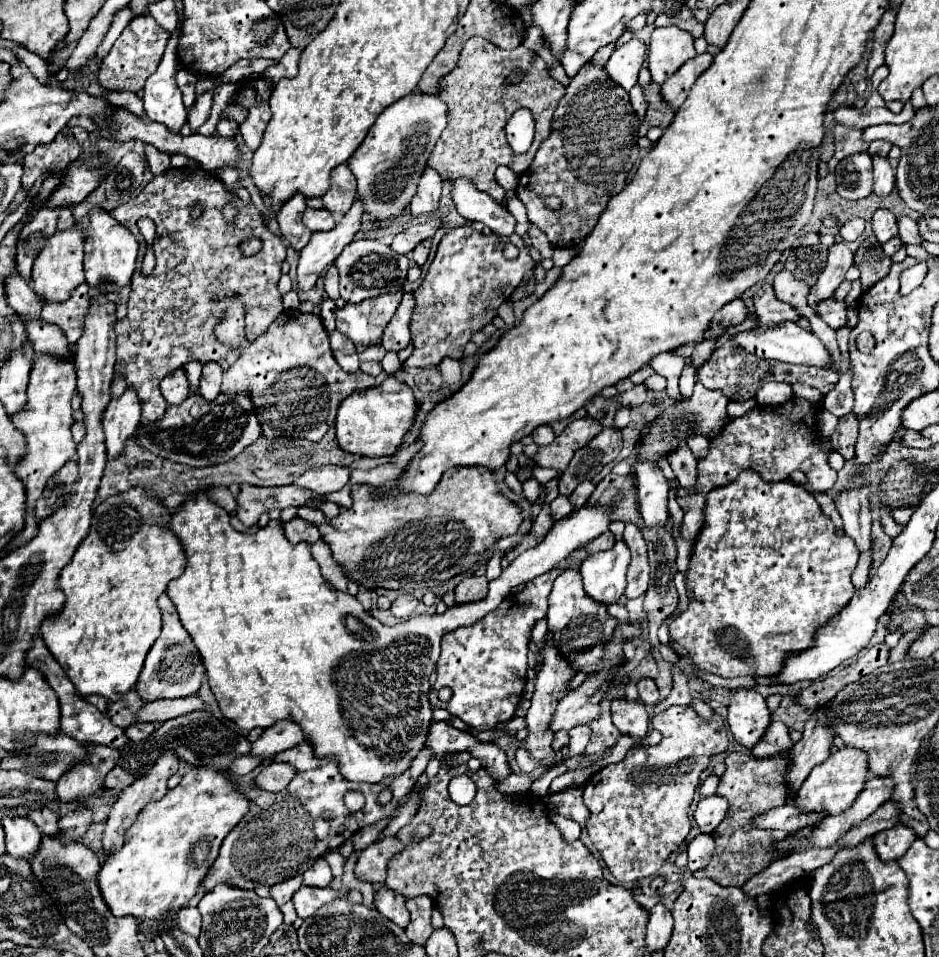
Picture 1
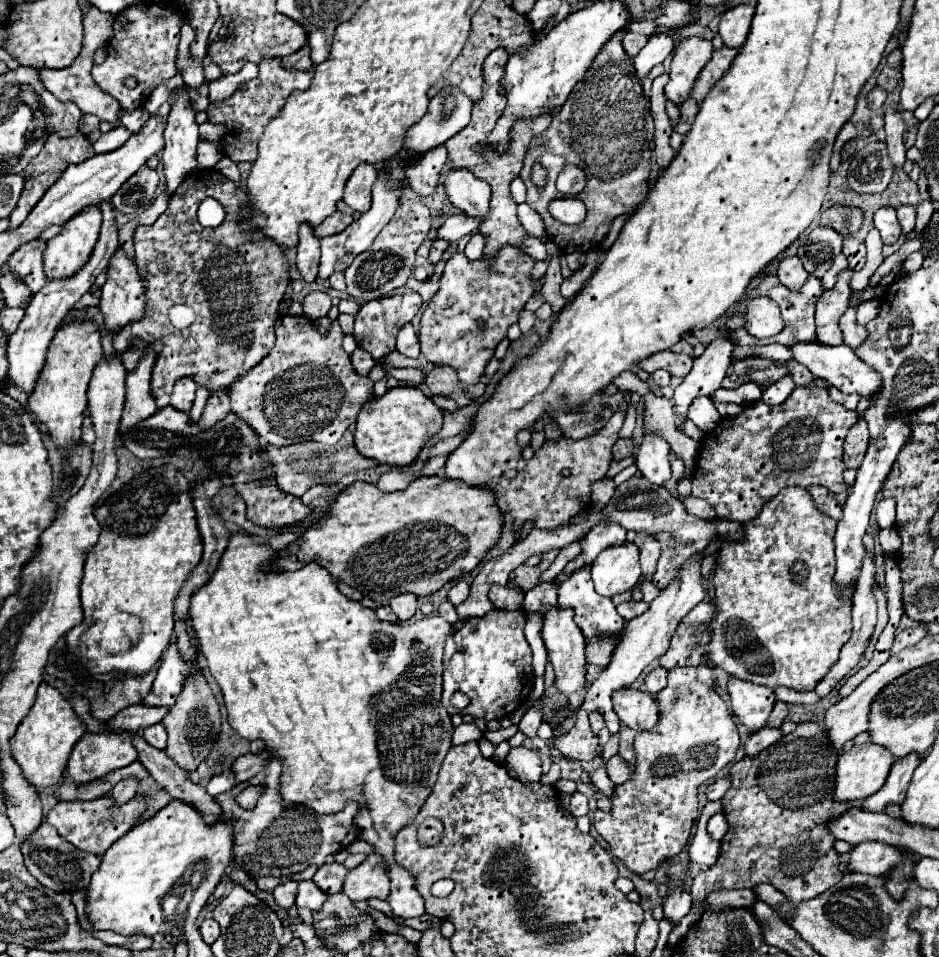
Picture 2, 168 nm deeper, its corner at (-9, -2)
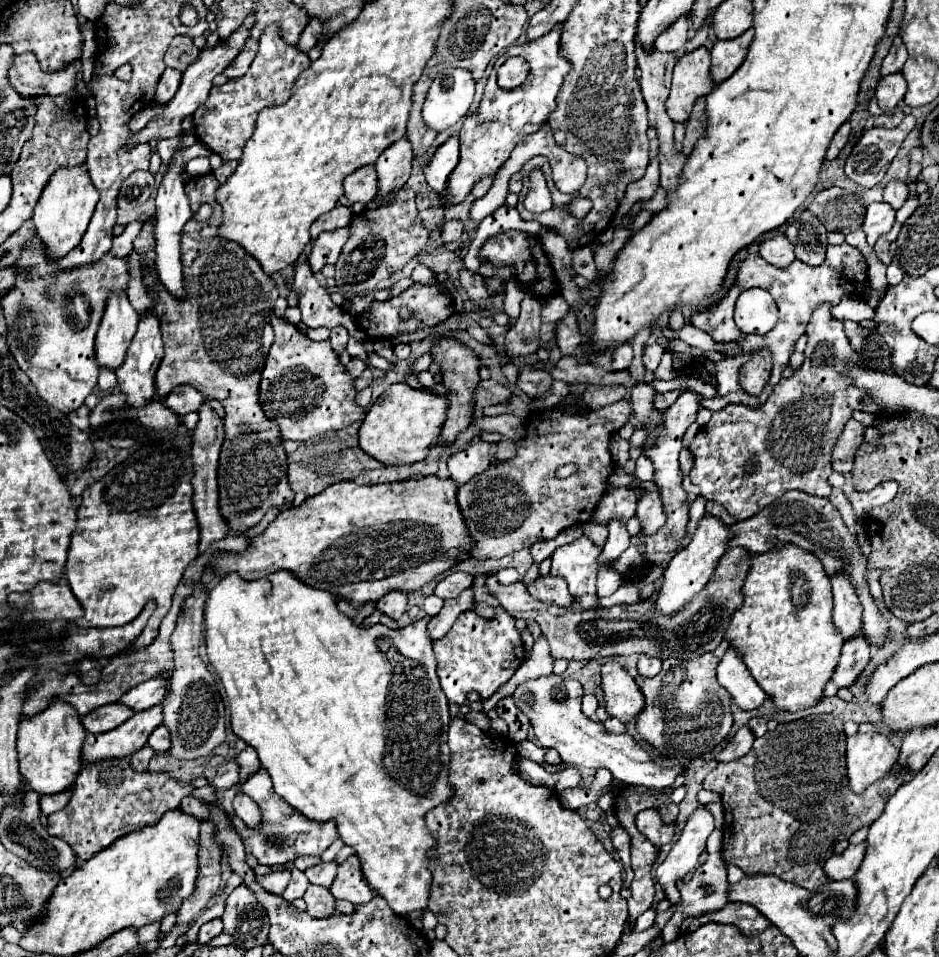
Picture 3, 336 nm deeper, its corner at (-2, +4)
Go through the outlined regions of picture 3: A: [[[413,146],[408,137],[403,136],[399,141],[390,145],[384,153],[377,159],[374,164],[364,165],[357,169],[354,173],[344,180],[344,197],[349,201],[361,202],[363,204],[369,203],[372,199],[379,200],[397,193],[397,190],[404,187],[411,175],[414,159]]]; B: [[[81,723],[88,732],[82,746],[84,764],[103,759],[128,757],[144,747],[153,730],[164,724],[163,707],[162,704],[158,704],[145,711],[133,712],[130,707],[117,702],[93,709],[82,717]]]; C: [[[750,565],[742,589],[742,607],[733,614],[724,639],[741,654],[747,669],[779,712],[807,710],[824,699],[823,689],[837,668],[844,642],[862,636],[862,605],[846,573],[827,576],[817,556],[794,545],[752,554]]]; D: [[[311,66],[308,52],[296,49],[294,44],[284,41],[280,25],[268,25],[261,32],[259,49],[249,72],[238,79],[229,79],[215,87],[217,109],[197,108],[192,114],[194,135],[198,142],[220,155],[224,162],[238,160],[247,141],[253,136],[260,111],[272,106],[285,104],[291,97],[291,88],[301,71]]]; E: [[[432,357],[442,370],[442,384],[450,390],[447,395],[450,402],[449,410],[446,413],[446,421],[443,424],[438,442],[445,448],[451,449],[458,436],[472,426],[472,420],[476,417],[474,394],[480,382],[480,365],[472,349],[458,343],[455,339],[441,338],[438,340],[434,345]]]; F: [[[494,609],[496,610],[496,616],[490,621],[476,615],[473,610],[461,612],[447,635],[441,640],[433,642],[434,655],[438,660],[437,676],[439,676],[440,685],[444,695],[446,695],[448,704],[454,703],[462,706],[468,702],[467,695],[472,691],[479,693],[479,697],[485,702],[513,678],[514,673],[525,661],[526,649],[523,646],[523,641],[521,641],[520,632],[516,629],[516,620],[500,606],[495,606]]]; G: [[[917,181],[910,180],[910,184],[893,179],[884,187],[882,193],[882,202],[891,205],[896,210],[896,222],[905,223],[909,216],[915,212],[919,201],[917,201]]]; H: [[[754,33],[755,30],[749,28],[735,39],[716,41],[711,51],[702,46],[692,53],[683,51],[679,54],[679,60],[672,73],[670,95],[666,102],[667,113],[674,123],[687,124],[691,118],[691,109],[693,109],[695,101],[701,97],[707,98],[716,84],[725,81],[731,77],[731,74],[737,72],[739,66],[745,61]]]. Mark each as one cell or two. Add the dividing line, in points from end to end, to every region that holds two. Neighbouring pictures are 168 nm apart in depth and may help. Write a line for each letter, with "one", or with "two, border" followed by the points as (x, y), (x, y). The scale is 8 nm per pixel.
A: two, border (374, 163), (378, 183), (377, 197)
B: two, border (133, 712), (122, 723), (105, 732), (88, 733)
C: two, border (830, 577), (829, 581), (833, 598), (832, 623), (843, 642)
D: one
E: one
F: one
G: two, border (908, 186), (906, 199), (896, 210)
H: two, border (710, 51), (710, 77), (715, 84)

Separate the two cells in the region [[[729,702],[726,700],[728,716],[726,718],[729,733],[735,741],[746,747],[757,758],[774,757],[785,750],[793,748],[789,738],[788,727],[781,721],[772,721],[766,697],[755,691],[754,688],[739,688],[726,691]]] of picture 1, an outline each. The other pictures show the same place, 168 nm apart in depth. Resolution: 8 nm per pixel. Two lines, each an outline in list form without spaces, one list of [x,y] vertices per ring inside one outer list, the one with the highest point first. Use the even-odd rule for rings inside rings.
[[[739,688],[726,691],[728,716],[726,718],[729,733],[735,741],[748,750],[764,737],[772,722],[766,697],[754,688]]]
[[[772,721],[758,744],[752,746],[749,753],[757,758],[774,757],[785,750],[793,748],[792,740],[789,738],[788,727],[781,721]]]

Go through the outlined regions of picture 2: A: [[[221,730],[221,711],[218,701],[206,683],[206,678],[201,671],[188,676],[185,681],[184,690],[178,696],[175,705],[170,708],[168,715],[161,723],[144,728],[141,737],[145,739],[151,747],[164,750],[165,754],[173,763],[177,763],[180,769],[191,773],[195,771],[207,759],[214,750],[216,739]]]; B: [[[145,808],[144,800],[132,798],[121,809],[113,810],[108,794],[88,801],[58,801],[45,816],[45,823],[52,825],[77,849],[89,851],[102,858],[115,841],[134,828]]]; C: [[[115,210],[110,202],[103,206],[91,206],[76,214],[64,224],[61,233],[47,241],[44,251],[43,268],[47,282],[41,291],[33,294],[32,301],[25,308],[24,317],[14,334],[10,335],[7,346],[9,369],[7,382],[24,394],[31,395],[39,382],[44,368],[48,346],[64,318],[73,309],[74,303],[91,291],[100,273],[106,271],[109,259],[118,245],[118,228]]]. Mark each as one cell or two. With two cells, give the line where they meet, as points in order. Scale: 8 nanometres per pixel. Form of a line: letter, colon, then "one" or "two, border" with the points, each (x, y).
A: two, border (162, 722), (166, 732), (166, 742), (163, 749)
B: one
C: two, border (100, 206), (102, 216), (100, 230), (94, 250), (86, 264), (71, 277), (47, 280)

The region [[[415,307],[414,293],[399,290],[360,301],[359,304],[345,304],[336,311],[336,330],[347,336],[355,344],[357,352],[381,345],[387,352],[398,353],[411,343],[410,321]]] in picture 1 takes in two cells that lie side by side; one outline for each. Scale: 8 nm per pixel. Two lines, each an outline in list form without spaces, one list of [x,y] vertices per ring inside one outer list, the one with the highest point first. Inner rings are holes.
[[[403,290],[396,293],[386,293],[380,297],[373,297],[360,301],[359,304],[345,304],[342,309],[336,311],[336,330],[347,336],[352,344],[355,344],[357,352],[365,351],[365,349],[380,345],[382,343],[382,335],[391,321],[393,314],[404,295]]]
[[[404,292],[399,307],[385,328],[380,345],[389,351],[398,353],[411,343],[410,321],[415,307],[414,293]]]

